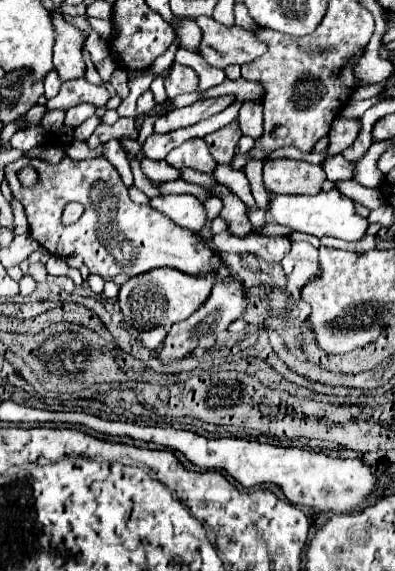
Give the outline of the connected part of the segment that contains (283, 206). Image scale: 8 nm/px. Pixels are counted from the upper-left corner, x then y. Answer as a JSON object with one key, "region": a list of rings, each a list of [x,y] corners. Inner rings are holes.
{"region":[[[333,190],[333,192],[319,192],[315,196],[271,194],[267,216],[273,222],[277,222],[281,226],[287,226],[291,230],[297,230],[297,232],[307,232],[307,234],[313,234],[317,238],[321,238],[321,236],[335,236],[335,238],[341,238],[341,240],[347,240],[347,242],[361,240],[365,236],[367,226],[369,226],[367,218],[361,218],[355,212],[351,198],[343,196],[337,190]]]}

